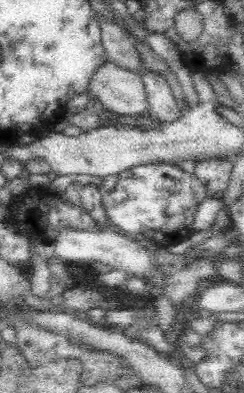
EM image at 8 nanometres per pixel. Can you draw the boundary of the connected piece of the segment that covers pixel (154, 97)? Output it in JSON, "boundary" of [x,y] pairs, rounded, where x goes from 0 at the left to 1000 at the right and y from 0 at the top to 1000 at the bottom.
{"boundary":[[[602,178],[578,186],[578,198],[598,224],[615,298],[475,293],[471,303],[410,323],[566,326],[570,333],[598,333],[598,326],[656,323],[672,310],[738,308],[762,293],[762,285],[730,275],[680,198]]]}

